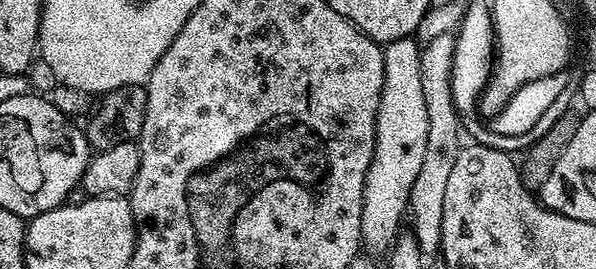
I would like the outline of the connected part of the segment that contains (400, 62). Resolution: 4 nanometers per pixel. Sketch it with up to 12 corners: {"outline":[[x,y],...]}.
{"outline":[[414,39],[383,48],[362,247],[386,253],[429,138]]}

